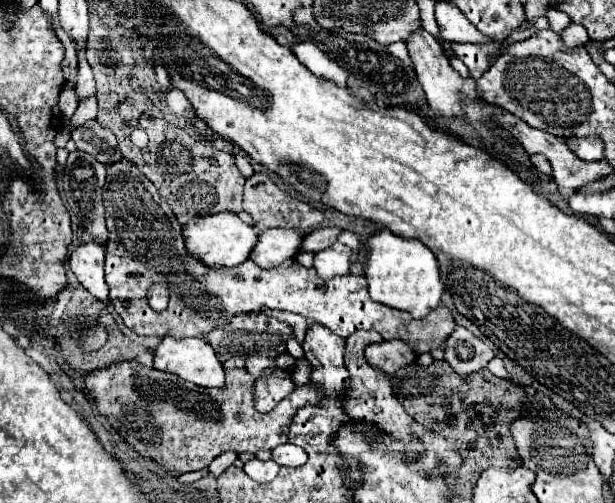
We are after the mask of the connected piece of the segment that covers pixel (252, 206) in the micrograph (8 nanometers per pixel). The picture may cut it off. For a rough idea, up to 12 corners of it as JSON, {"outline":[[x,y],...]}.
{"outline":[[264,172],[244,184],[244,210],[258,232],[308,230],[324,214]]}

